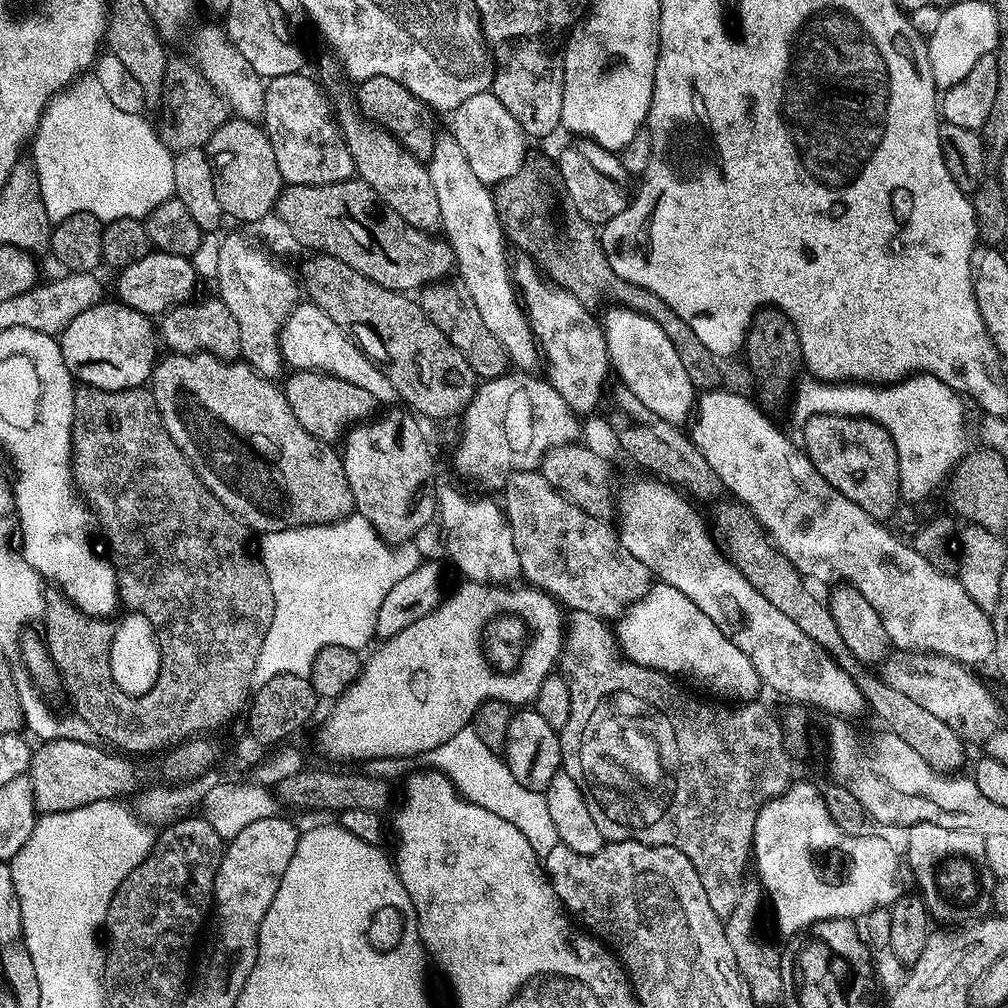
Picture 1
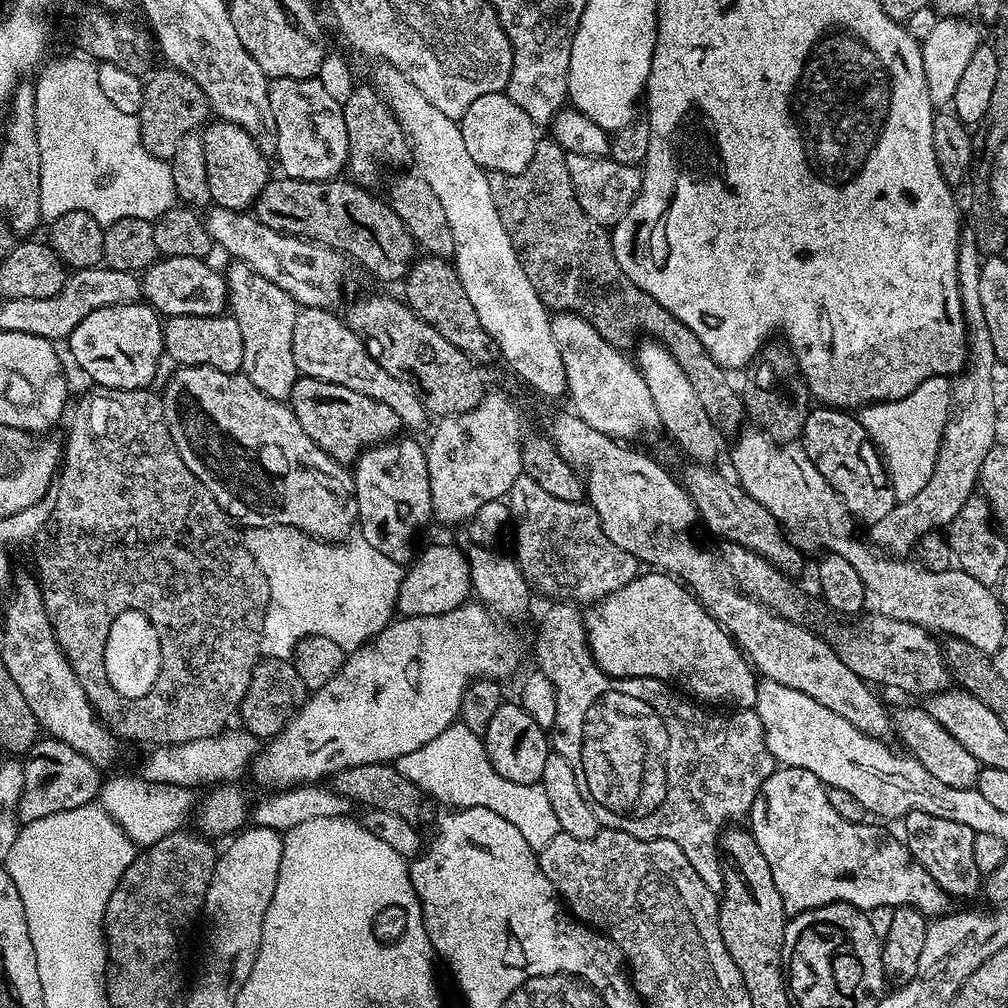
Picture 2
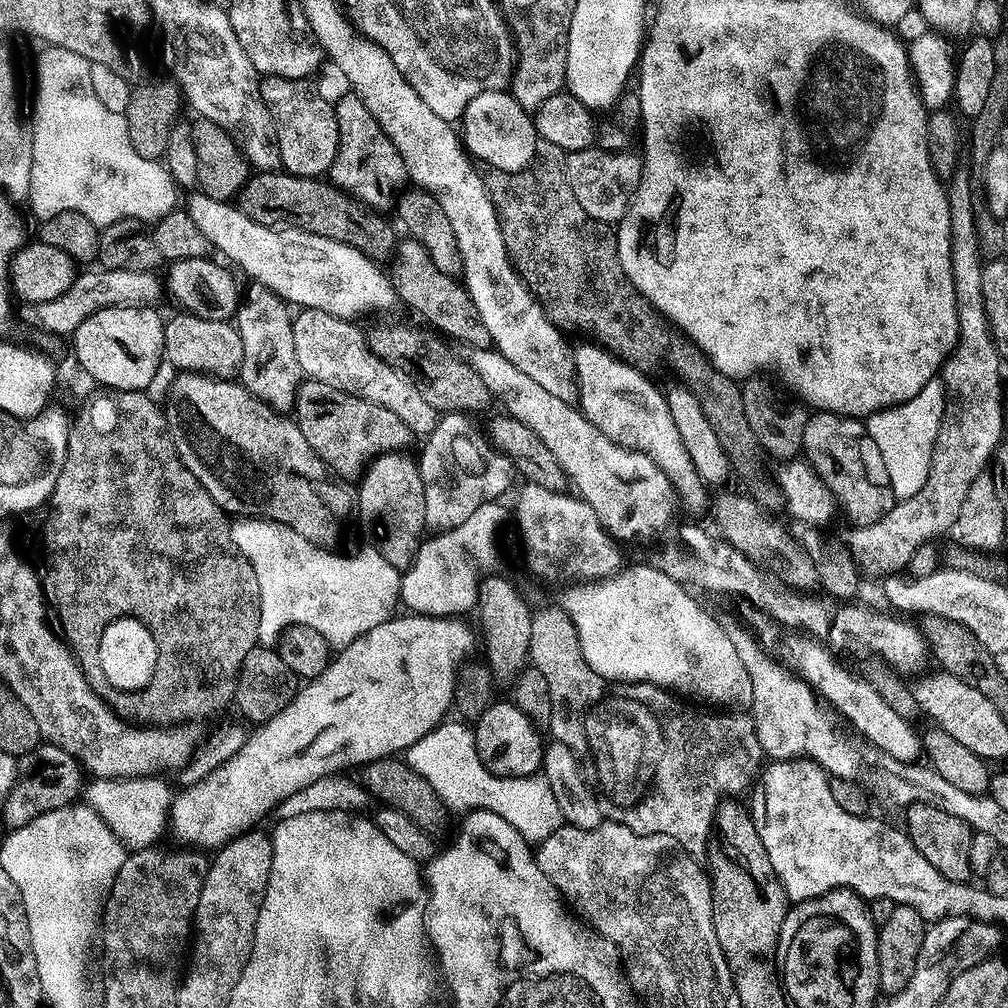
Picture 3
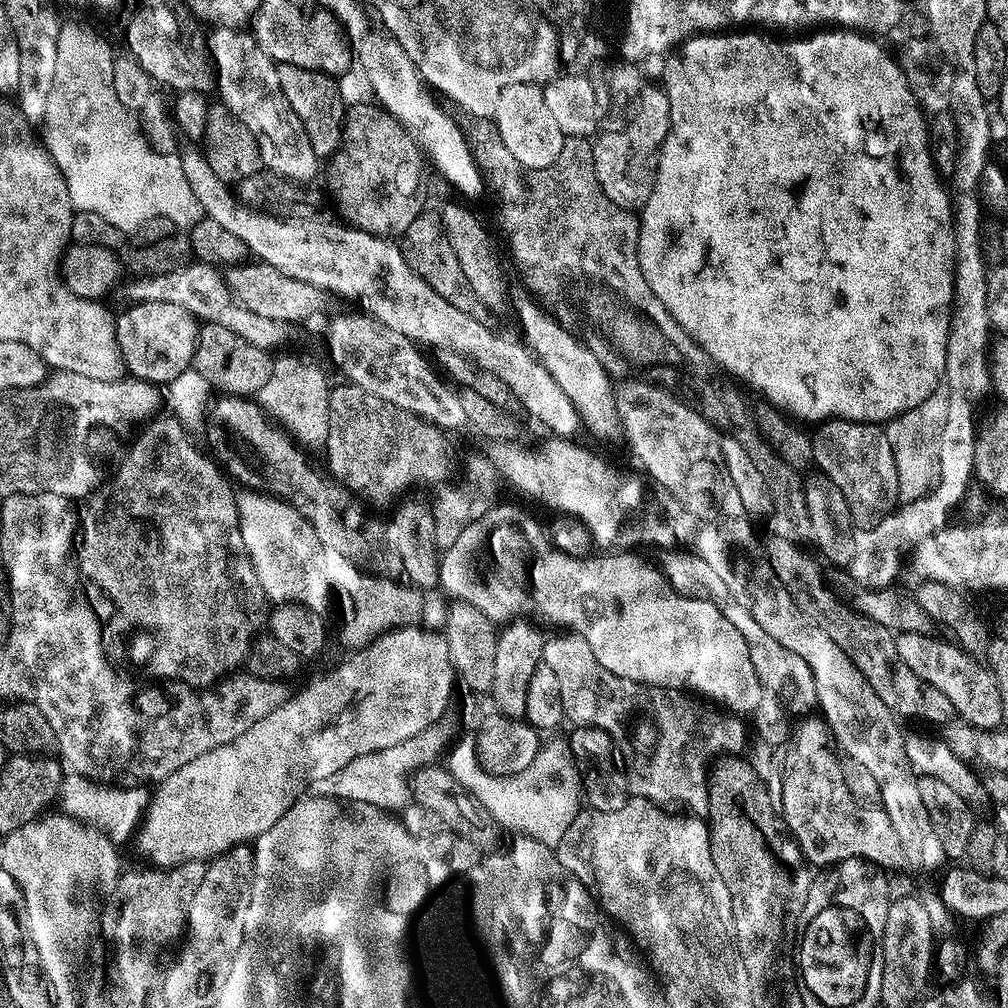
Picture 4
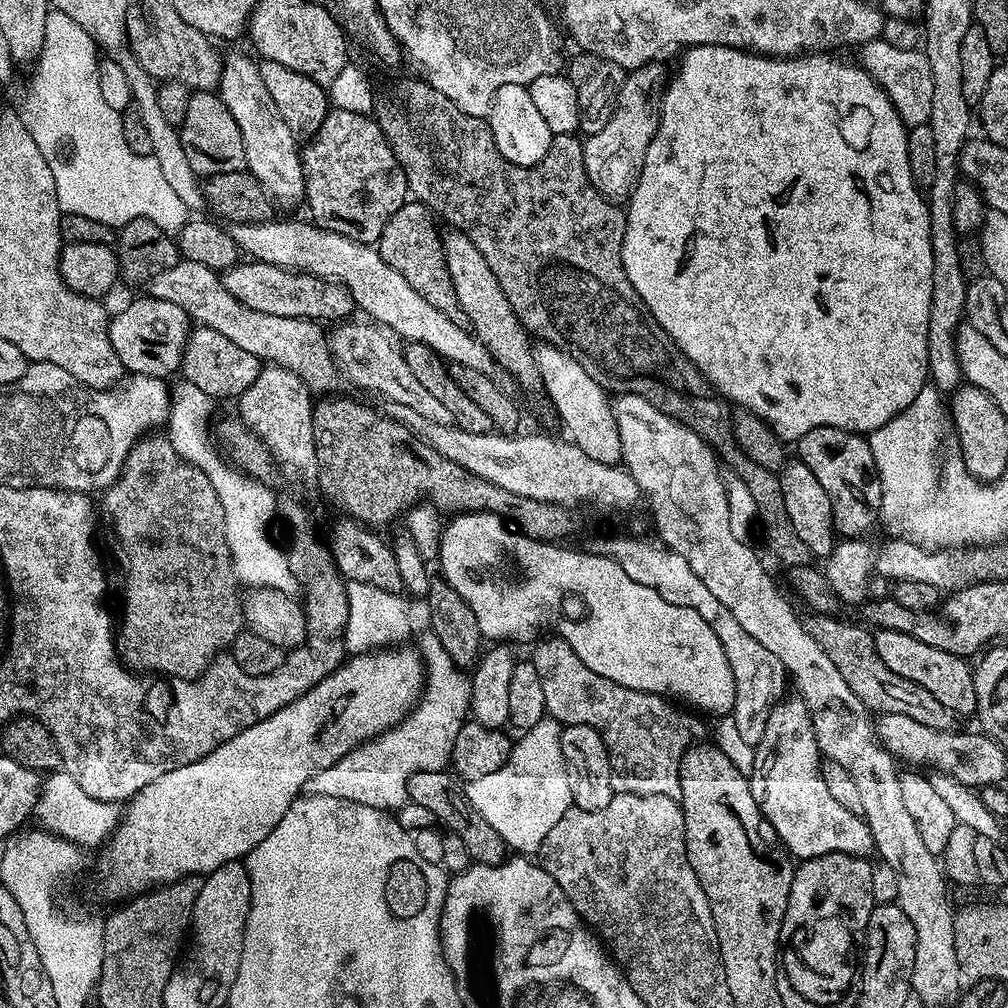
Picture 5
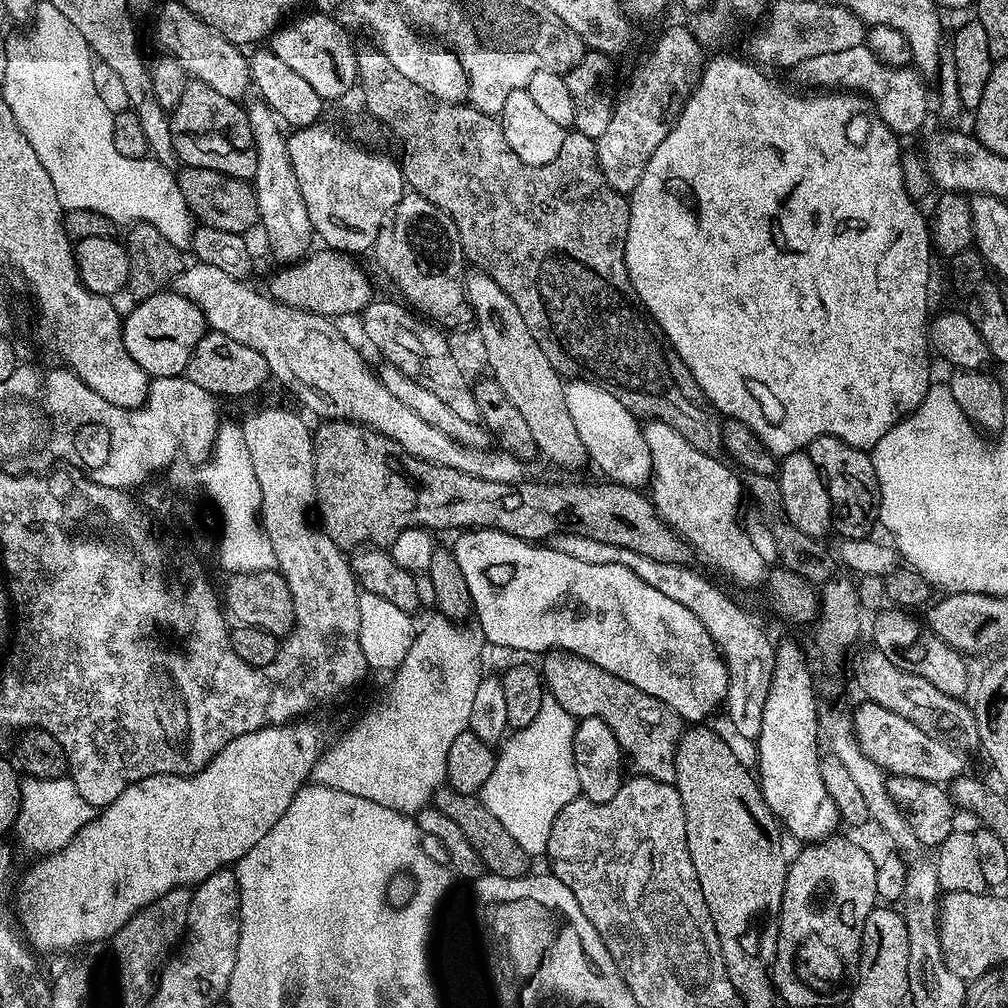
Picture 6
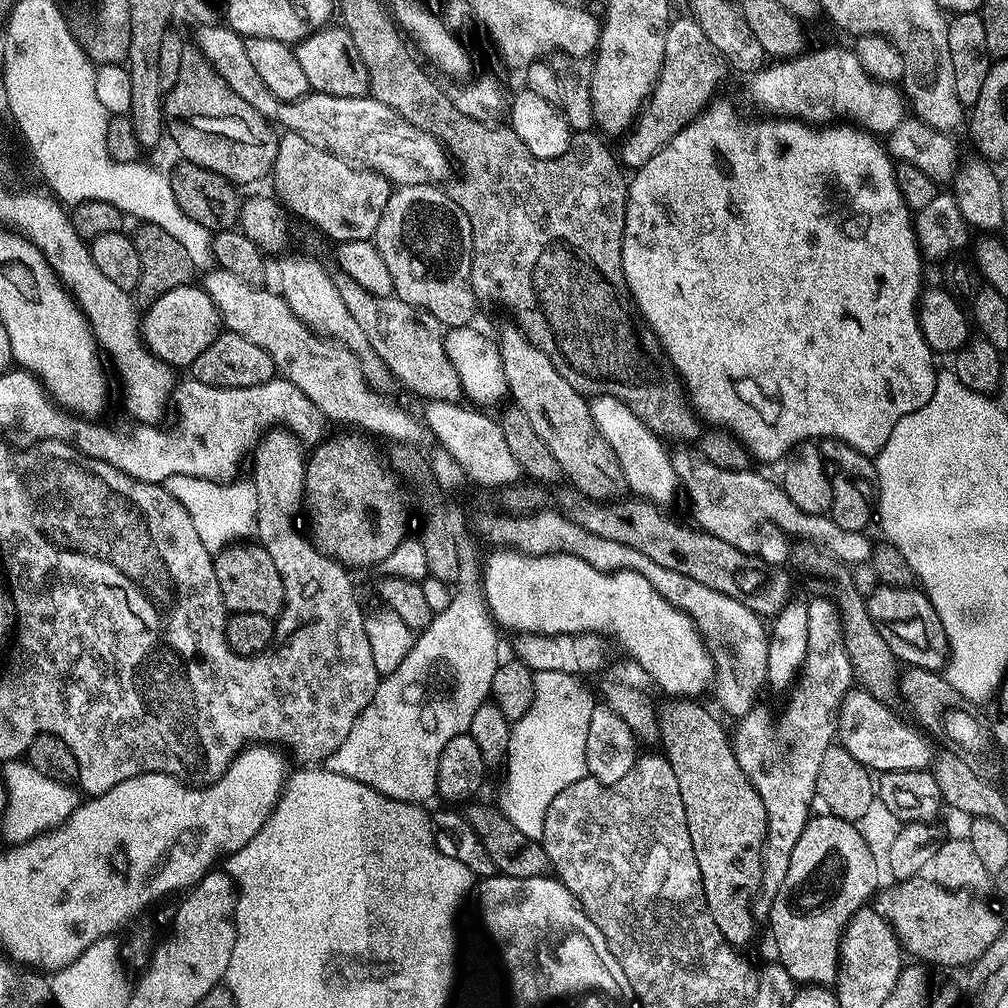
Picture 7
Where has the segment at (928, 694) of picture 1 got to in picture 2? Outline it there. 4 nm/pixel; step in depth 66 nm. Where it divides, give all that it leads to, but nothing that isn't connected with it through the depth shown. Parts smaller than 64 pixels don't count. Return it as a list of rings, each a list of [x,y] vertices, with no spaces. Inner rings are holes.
[[[861,615],[853,628],[838,629],[836,637],[830,640],[854,674],[873,685],[885,684],[888,688],[901,688],[904,692],[935,694],[949,687],[950,668],[945,663],[941,645],[936,645],[932,641],[935,639],[925,629],[889,616],[868,615]]]

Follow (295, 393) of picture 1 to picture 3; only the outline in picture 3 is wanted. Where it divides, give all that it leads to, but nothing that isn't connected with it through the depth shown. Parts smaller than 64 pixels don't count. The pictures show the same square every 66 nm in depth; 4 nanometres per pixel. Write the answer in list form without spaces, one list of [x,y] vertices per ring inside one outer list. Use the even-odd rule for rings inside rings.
[[[305,379],[300,385],[294,419],[314,454],[337,476],[349,482],[363,477],[369,465],[380,456],[403,453],[410,441],[406,422],[402,422],[398,414],[383,411],[366,398],[346,394],[317,380]]]

